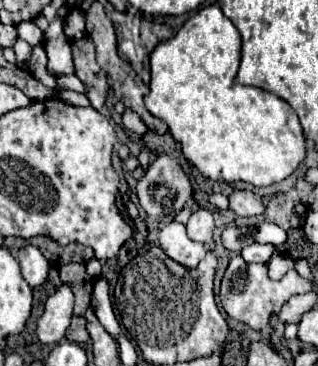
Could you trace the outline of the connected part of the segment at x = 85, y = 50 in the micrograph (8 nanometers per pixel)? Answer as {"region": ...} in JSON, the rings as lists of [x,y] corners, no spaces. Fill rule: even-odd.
{"region":[[[89,36],[71,42],[73,50],[73,64],[77,78],[85,84],[85,96],[89,98],[95,110],[101,110],[109,92],[107,76],[101,72],[99,64],[95,62],[95,46]]]}

